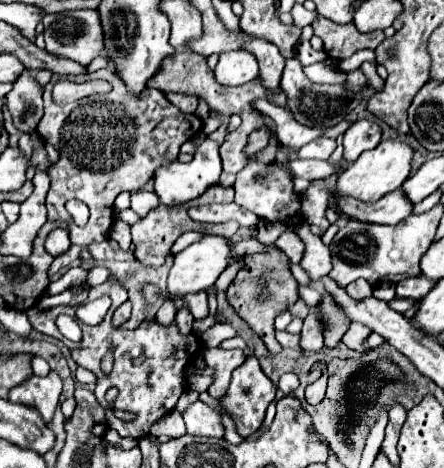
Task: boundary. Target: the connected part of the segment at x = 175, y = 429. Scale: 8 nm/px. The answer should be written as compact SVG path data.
M172 411L172 413L164 415L150 429L150 435L154 435L154 437L160 437L160 435L178 437L178 435L184 435L184 433L186 433L186 427L184 427L184 419L182 419L180 411Z

